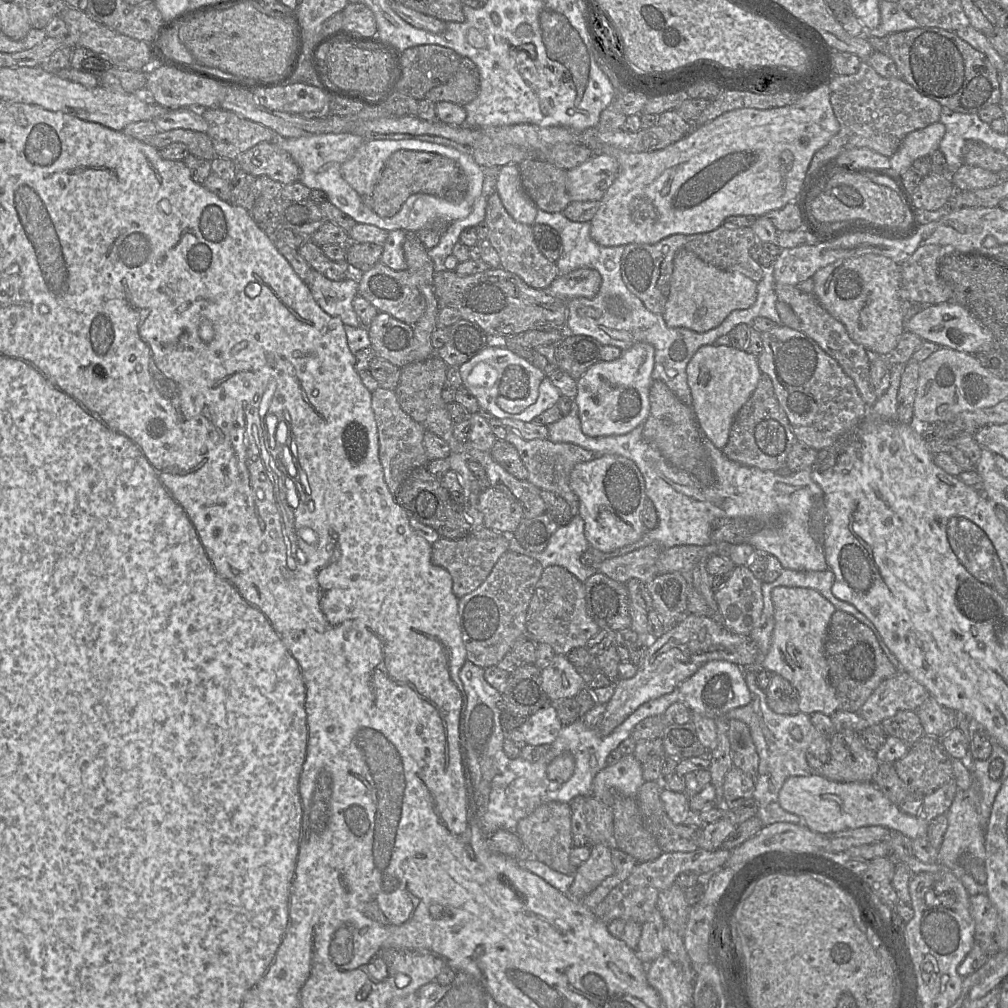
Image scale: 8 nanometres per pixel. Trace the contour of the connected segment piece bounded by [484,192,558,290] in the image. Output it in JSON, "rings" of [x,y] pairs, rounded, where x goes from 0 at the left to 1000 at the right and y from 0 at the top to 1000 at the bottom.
{"rings":[[[490,190],[483,197],[480,219],[484,225],[483,237],[496,256],[496,264],[516,275],[525,284],[541,288],[553,273],[553,263],[544,258],[535,248],[529,232],[529,224],[510,218],[497,200],[495,193]]]}

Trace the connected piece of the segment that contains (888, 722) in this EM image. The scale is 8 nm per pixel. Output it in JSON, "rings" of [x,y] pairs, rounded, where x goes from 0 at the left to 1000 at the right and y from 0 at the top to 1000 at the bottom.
{"rings":[[[896,704],[873,717],[880,729],[894,733],[901,741],[906,740],[918,727],[910,707]]]}

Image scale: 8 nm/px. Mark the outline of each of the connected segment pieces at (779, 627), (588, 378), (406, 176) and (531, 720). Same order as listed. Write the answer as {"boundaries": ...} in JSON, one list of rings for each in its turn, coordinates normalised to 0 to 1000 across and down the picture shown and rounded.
{"boundaries":[[[[771,582],[765,588],[768,601],[768,625],[757,664],[781,674],[793,688],[794,706],[805,709],[814,706],[823,710],[832,703],[827,682],[823,677],[818,651],[818,636],[827,600],[807,584]]],[[[631,340],[617,347],[614,355],[608,358],[595,357],[572,376],[572,391],[569,399],[573,403],[577,429],[585,434],[621,431],[642,416],[645,408],[644,390],[648,379],[650,346],[644,340]]],[[[396,149],[384,158],[371,188],[359,197],[377,215],[387,216],[410,192],[427,192],[444,200],[455,200],[461,190],[462,177],[448,158],[433,152]]],[[[547,698],[523,711],[515,724],[524,739],[546,739],[558,721],[551,698]]]]}

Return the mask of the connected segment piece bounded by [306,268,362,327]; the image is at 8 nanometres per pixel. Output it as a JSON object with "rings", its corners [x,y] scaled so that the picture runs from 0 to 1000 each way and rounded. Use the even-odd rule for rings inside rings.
{"rings":[[[309,266],[304,282],[320,309],[337,315],[341,322],[359,323],[350,307],[350,297],[355,292],[354,272],[338,279],[329,279]]]}

